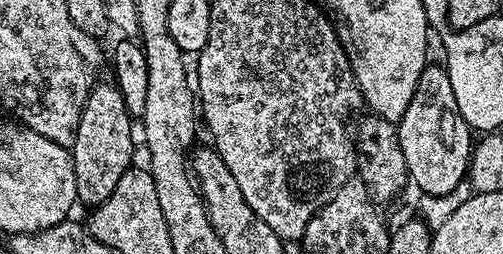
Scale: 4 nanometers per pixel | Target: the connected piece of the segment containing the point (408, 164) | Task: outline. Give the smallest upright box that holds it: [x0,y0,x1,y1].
[397,63,473,197]

